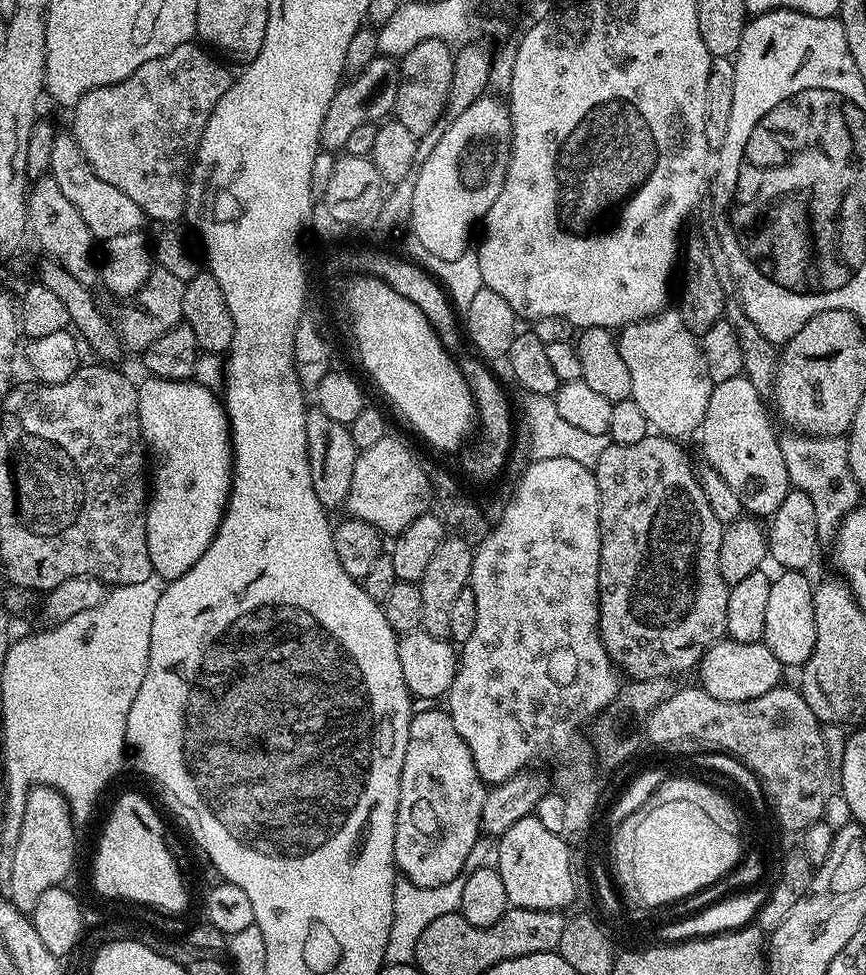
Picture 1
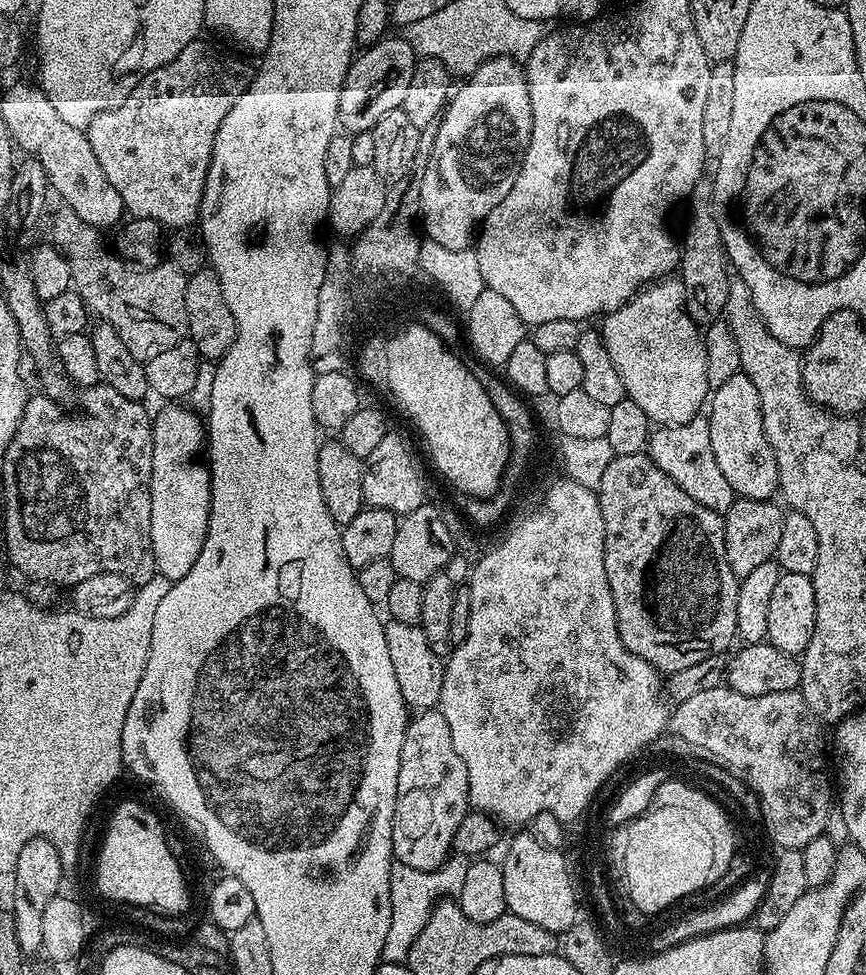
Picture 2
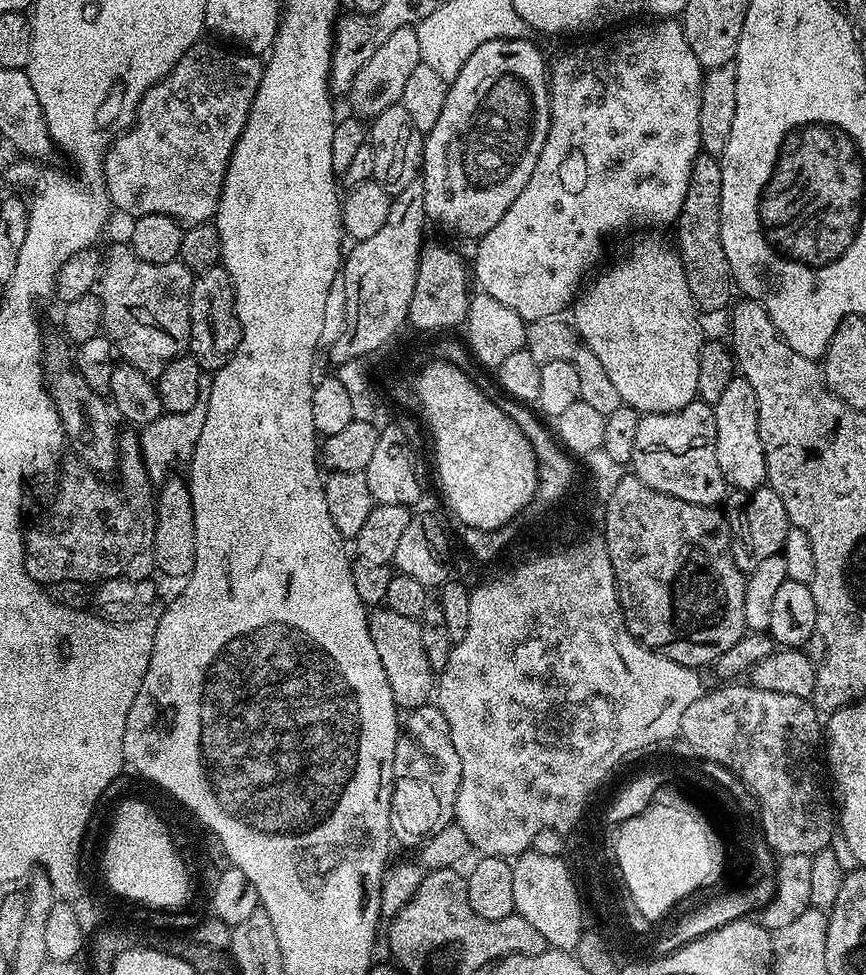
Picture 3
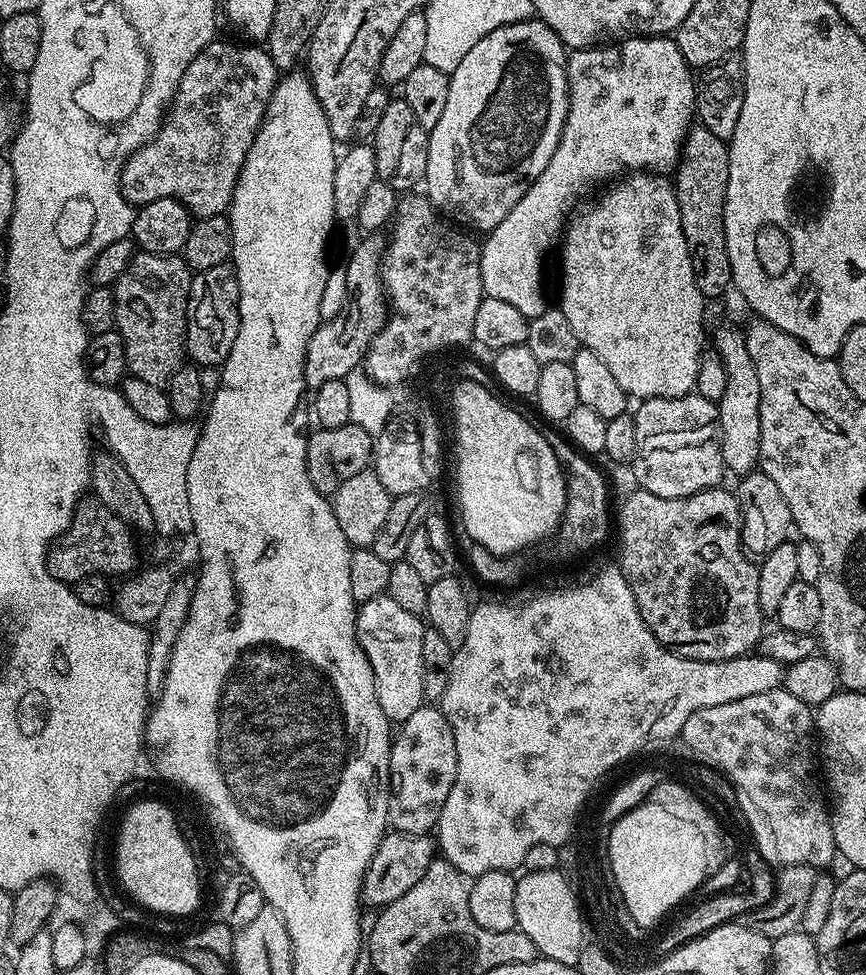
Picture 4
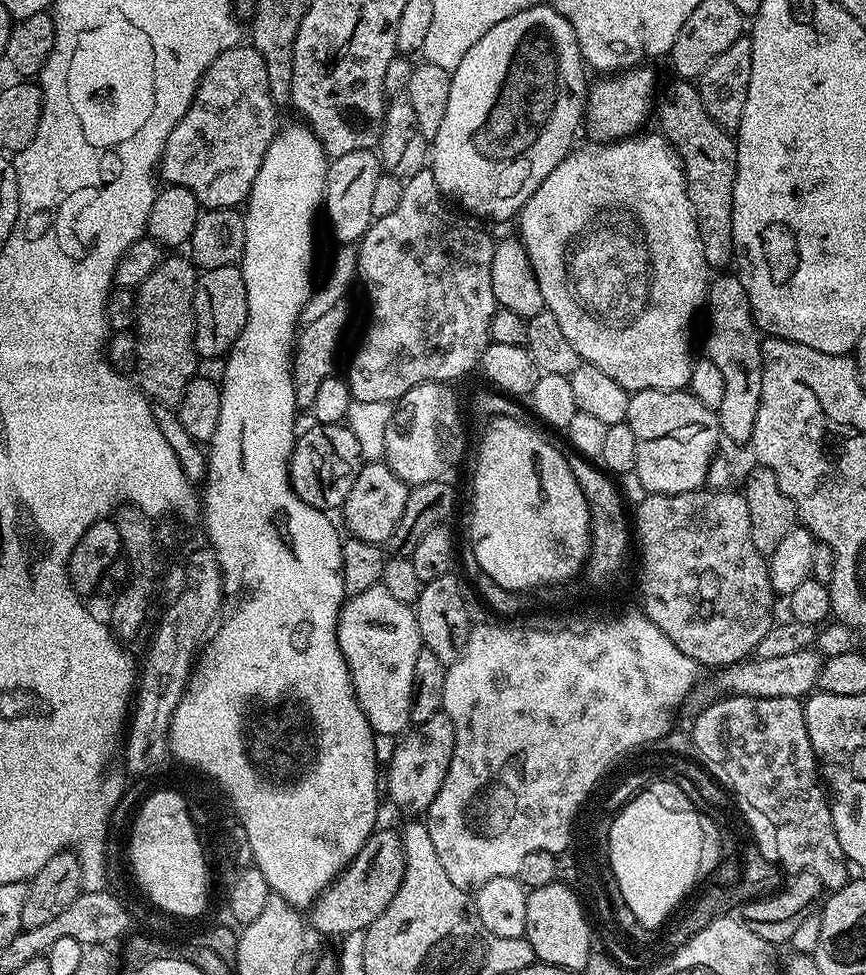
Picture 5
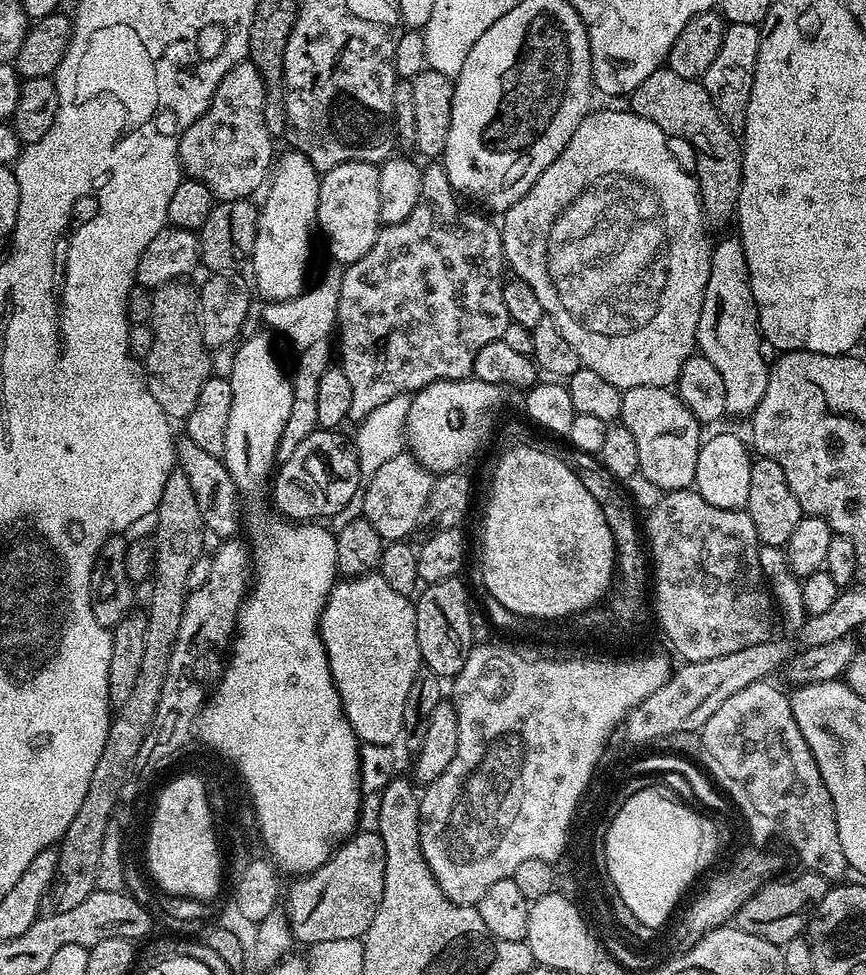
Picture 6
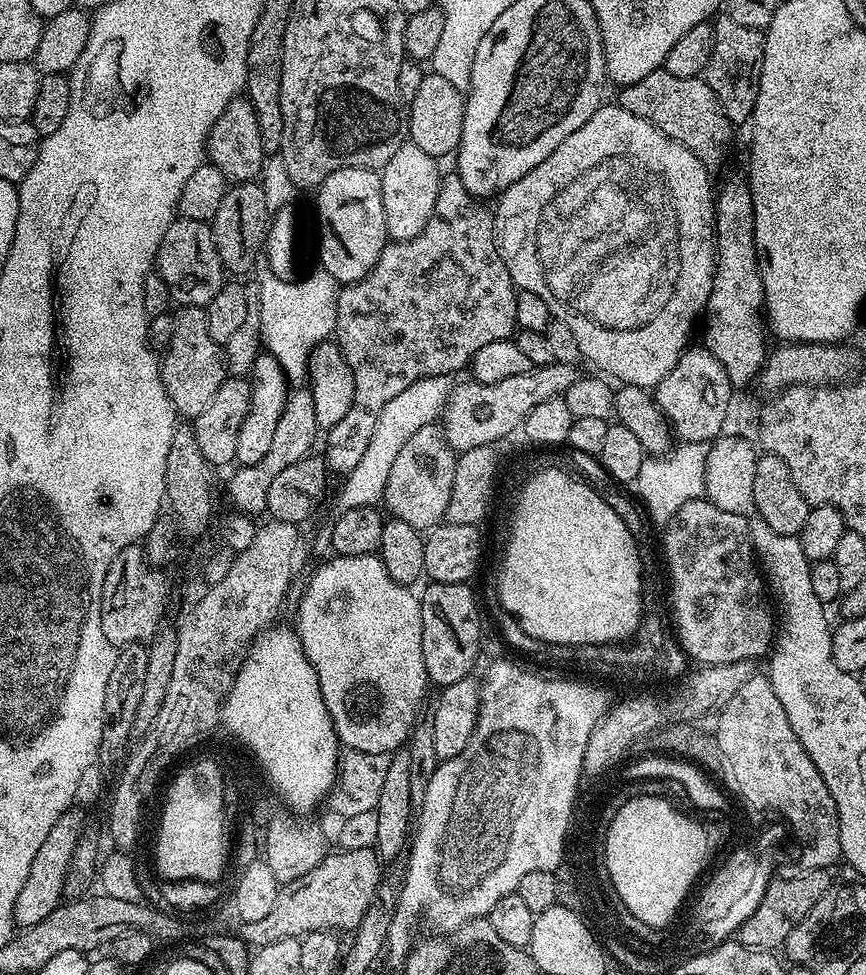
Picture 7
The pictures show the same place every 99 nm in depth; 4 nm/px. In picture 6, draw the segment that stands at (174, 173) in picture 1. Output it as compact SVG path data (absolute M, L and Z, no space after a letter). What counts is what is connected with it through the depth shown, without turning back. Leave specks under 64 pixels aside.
M245 58L239 60L235 66L228 71L226 78L222 78L222 82L218 82L218 90L214 94L214 98L210 102L210 106L198 117L193 124L189 126L182 134L180 139L180 167L191 179L201 180L205 186L212 191L213 197L217 201L222 200L246 200L255 197L255 192L265 187L266 181L269 179L270 173L274 168L274 156L272 160L272 144L274 138L270 134L270 130L266 130L266 114L264 113L264 99L266 98L266 90L262 82L262 76L258 74L258 70L253 66L252 61Z

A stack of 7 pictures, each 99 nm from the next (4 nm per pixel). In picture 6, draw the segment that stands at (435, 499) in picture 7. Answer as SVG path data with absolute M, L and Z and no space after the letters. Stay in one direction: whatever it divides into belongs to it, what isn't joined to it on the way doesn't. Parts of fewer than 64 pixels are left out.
M407 451L398 453L367 477L362 488L363 519L368 520L386 542L407 541L408 535L421 525L422 510L426 510L433 483L433 473L427 472Z

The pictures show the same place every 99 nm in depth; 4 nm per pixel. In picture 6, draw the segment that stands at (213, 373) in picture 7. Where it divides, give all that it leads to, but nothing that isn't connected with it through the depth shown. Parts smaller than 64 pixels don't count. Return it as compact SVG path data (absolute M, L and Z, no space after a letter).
M173 282L163 284L152 292L152 319L150 321L154 330L154 346L150 346L150 354L142 361L148 377L150 394L158 401L161 413L169 421L187 421L190 410L194 410L194 402L198 402L198 394L202 386L208 381L212 373L212 357L210 350L204 345L202 326L200 325L200 297L195 287L191 288L188 282Z

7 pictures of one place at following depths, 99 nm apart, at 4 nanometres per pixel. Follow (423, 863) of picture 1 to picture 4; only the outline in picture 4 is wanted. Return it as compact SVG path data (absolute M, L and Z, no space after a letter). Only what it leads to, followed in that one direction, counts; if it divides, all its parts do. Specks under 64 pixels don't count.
M421 706L410 714L395 729L390 750L390 766L388 767L388 823L395 831L406 835L425 835L436 827L442 806L446 802L446 794L450 794L450 786L454 786L454 778L458 770L458 750L454 746L454 730L444 713L436 706Z

